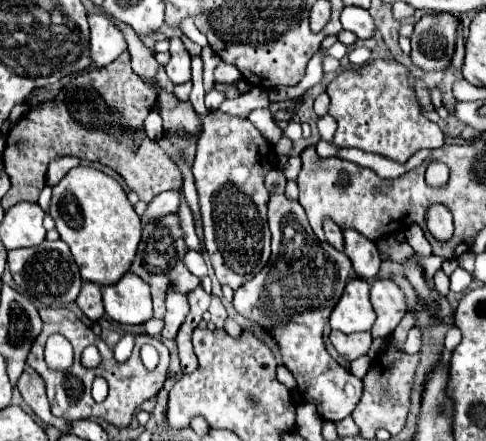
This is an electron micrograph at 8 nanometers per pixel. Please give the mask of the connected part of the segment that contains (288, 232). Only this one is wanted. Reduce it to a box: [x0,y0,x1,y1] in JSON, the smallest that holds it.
[234,195,352,421]

